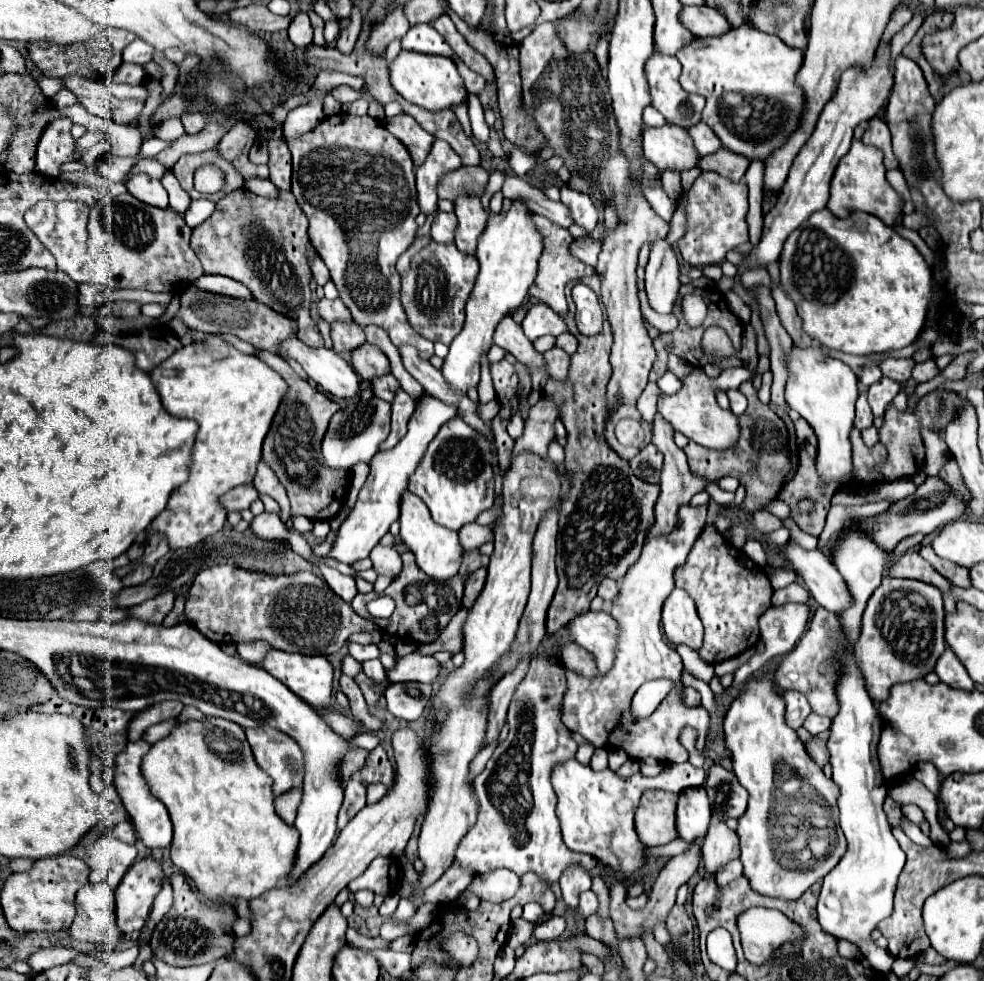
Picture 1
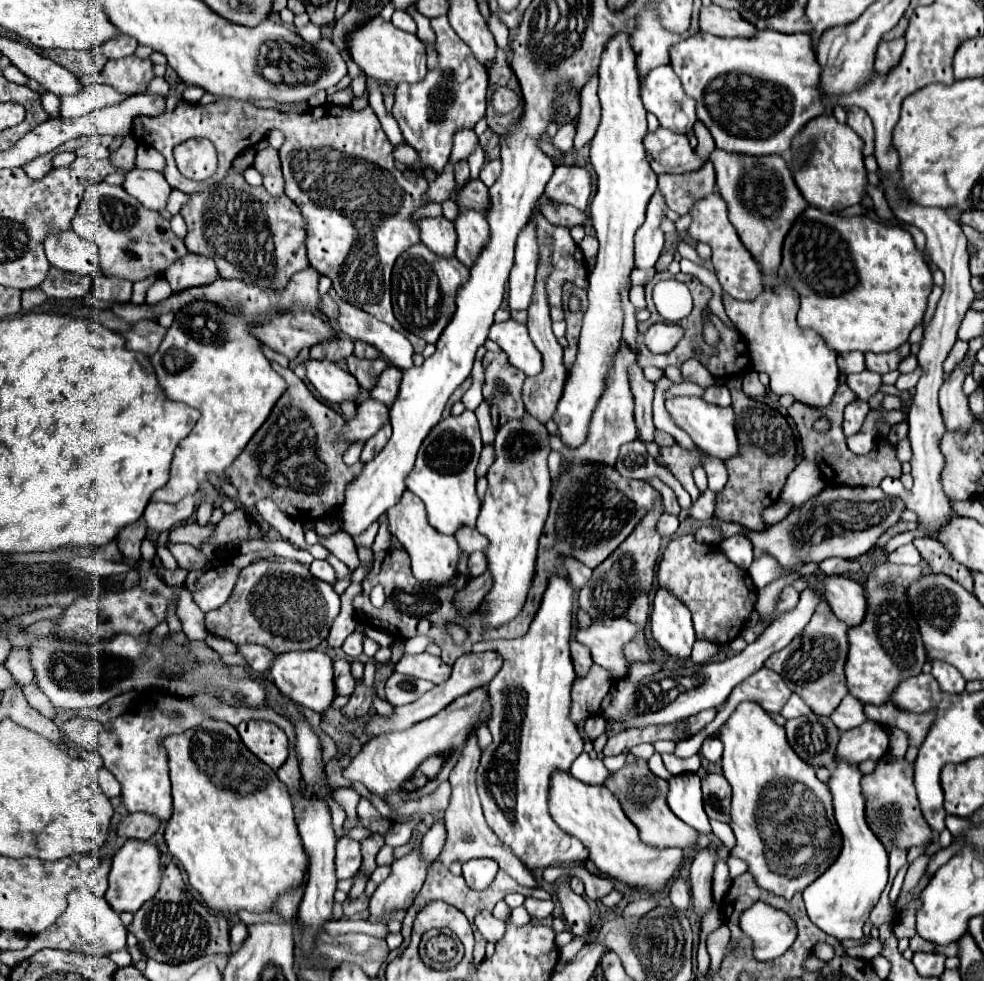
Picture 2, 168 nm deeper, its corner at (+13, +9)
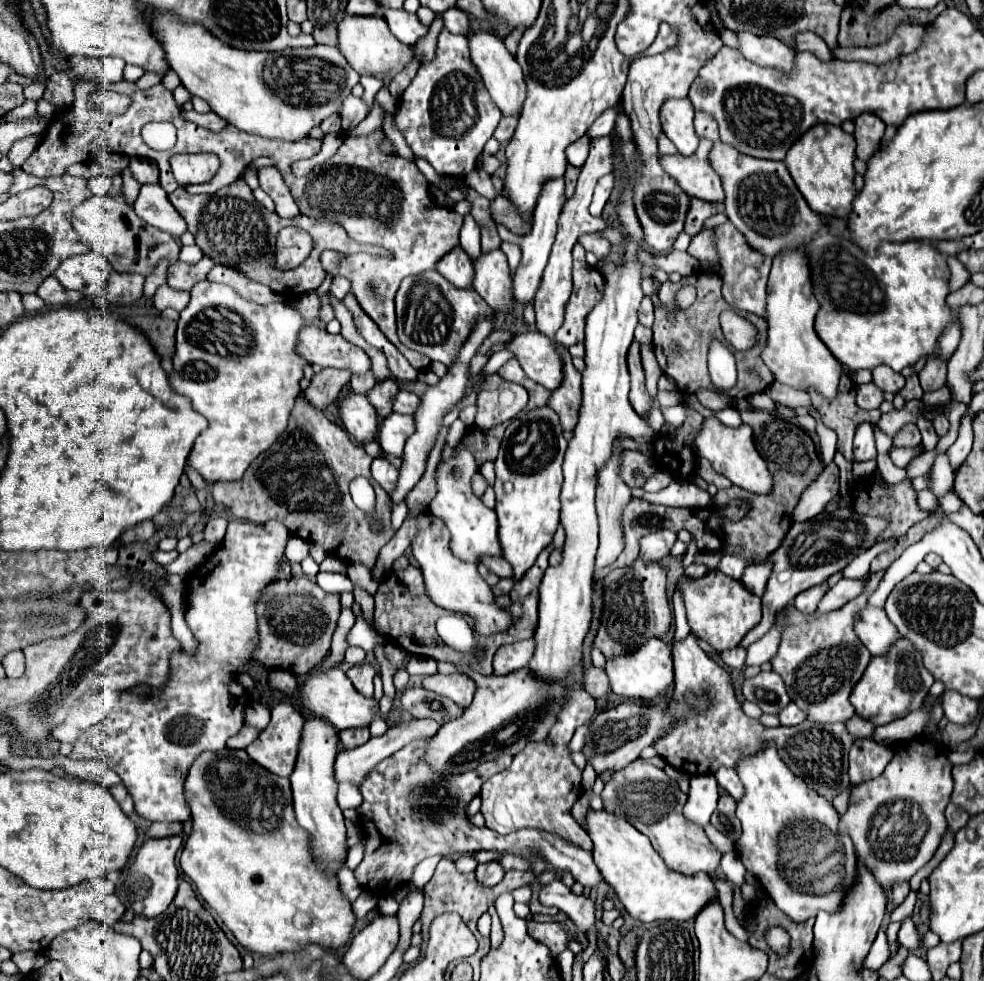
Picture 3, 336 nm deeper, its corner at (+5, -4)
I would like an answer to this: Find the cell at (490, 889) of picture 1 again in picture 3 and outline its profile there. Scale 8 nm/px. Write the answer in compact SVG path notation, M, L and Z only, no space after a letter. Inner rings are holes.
M486 862L486 864L478 864L476 868L476 880L482 886L496 886L500 880L504 878L504 868L498 862Z

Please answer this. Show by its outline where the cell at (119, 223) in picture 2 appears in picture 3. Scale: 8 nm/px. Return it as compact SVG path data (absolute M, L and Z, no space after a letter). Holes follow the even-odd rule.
M92 196L76 206L72 226L78 232L80 242L108 258L112 270L120 274L140 274L146 278L148 274L152 274L160 260L168 260L168 264L172 264L178 260L180 254L176 238L172 238L168 232L148 226L130 204L112 196Z

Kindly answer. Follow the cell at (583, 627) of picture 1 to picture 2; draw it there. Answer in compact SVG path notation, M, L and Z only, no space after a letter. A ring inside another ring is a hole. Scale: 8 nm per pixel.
M622 617L608 619L604 623L596 621L586 631L578 629L576 639L592 651L592 659L596 665L610 671L614 679L624 679L630 663L626 661L622 649L636 637L638 631L638 625Z

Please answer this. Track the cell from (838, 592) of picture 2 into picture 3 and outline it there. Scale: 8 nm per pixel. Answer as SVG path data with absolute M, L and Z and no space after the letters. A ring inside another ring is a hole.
M864 606L860 610L858 620L854 622L856 636L862 640L862 644L872 652L872 656L882 656L892 642L898 640L898 630L888 620L884 608L876 606Z

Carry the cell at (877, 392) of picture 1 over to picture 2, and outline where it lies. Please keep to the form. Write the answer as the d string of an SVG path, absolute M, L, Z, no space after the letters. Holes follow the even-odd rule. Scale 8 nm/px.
M864 369L862 373L854 373L854 375L848 375L848 387L858 395L858 399L862 401L868 401L880 387L882 379L878 373L872 373L868 369Z

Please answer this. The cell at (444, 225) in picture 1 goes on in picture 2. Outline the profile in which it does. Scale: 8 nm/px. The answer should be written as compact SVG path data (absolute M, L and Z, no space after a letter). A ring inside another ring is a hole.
M426 217L420 221L422 243L440 257L454 257L456 229L446 217Z

